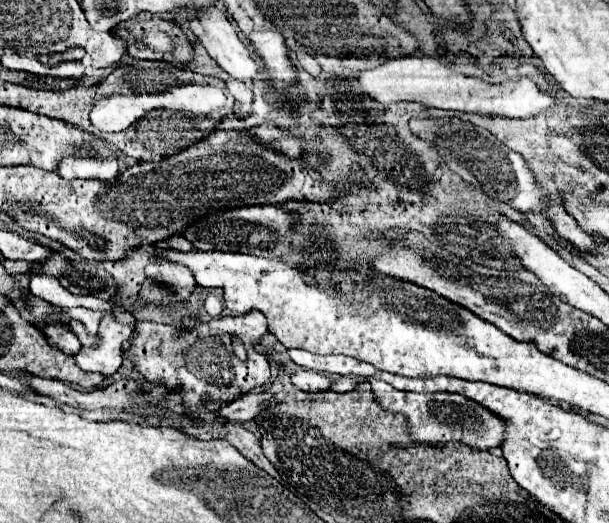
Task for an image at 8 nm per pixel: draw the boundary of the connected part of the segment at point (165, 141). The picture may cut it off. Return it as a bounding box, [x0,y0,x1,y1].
[118,108,214,162]

